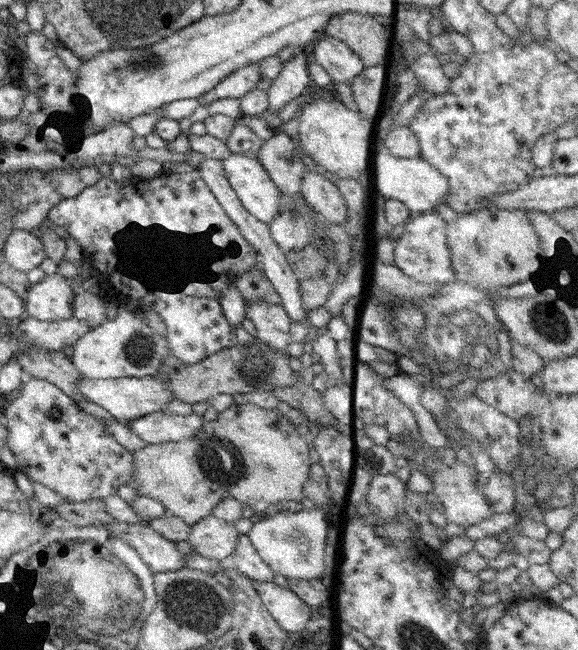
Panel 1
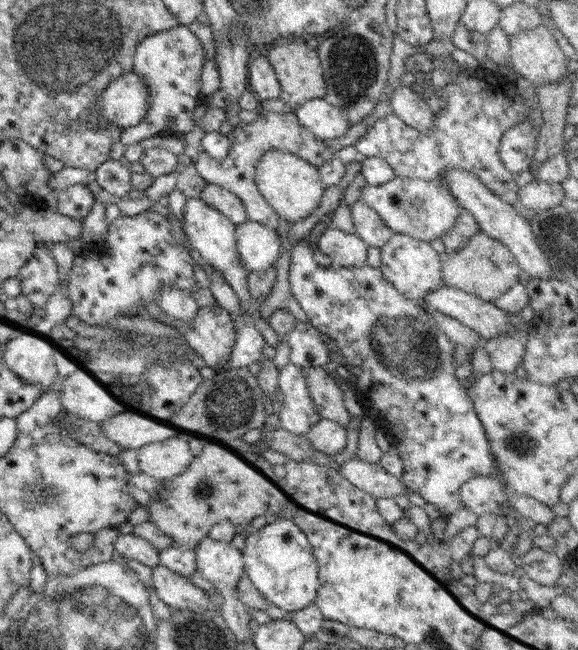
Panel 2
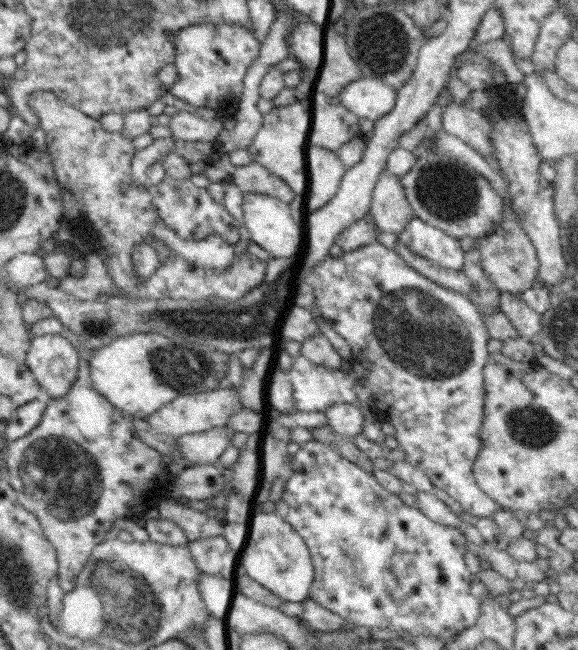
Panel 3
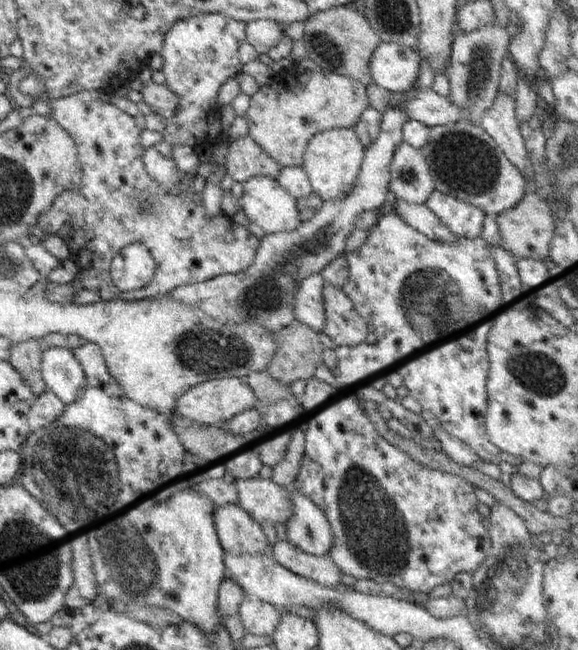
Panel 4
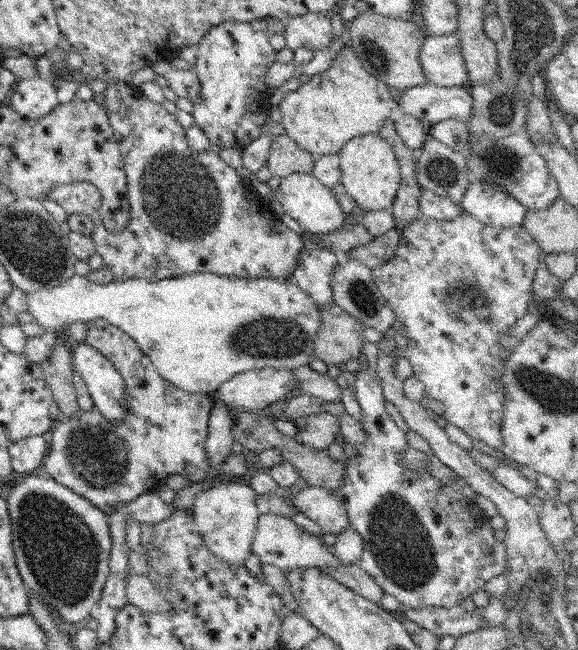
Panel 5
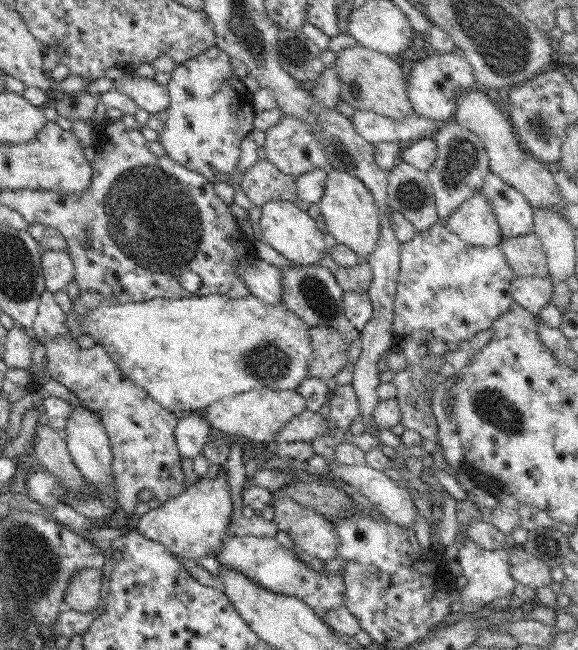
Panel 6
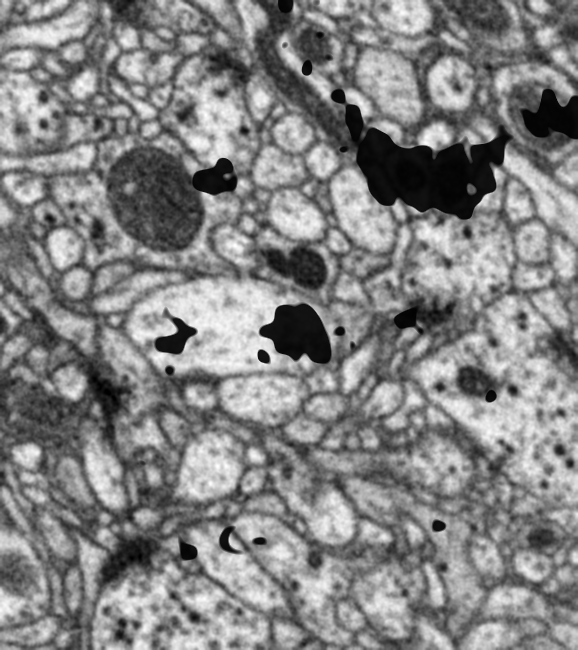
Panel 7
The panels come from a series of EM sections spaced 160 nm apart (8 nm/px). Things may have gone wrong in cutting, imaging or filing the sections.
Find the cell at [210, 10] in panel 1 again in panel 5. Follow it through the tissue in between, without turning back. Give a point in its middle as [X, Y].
[232, 61]

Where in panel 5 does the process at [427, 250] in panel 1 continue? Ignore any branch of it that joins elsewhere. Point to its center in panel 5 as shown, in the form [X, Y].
[490, 204]

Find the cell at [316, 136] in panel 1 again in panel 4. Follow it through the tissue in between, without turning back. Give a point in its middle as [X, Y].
[334, 161]

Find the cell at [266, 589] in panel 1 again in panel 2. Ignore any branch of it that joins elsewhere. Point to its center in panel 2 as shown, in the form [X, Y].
[280, 642]

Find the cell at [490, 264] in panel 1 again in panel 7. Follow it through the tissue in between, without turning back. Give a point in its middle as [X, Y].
[532, 240]

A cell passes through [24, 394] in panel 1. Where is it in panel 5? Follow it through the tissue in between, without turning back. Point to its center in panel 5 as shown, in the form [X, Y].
[165, 432]

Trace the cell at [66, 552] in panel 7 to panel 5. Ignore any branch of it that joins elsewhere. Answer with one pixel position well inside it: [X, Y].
[141, 593]

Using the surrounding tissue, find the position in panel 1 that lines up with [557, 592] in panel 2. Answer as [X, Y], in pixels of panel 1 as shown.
[561, 584]

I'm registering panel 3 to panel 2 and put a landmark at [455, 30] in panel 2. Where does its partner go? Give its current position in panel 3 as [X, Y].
[480, 20]

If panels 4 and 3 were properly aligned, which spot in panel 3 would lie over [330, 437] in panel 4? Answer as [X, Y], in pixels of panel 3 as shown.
[312, 479]

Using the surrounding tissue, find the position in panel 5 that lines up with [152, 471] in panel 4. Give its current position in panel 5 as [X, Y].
[170, 457]

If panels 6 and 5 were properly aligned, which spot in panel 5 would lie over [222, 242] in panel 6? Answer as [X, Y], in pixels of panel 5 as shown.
[253, 218]

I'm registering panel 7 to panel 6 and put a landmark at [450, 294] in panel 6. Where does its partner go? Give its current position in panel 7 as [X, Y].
[446, 281]

